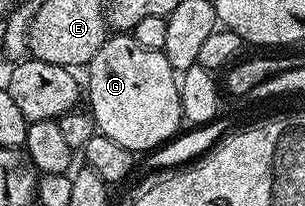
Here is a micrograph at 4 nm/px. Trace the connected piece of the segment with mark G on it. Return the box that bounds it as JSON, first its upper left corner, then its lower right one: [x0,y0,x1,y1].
[86,35,182,155]

